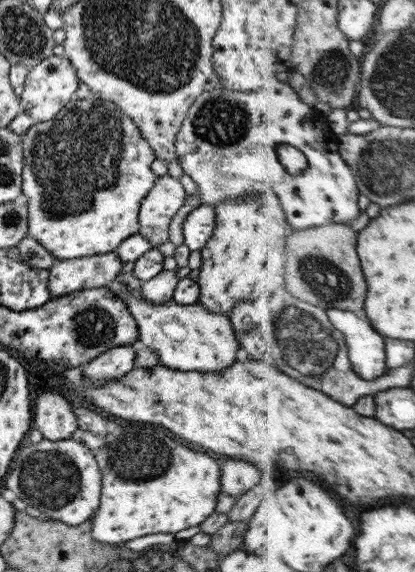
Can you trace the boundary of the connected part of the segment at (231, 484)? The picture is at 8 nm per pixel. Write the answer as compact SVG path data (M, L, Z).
M228 460L221 467L222 491L236 498L261 484L262 480L262 472L243 460Z

